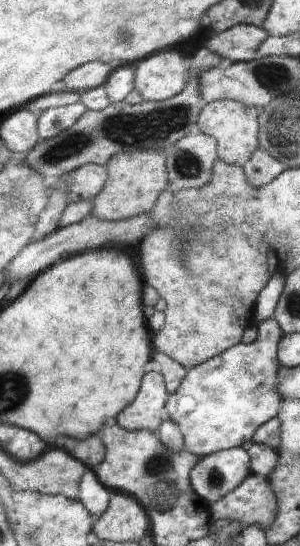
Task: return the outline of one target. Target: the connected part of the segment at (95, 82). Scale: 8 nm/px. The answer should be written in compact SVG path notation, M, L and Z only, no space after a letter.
M89 63L81 69L75 69L65 77L61 83L53 85L52 93L65 92L89 92L91 89L105 85L114 67L103 63Z

